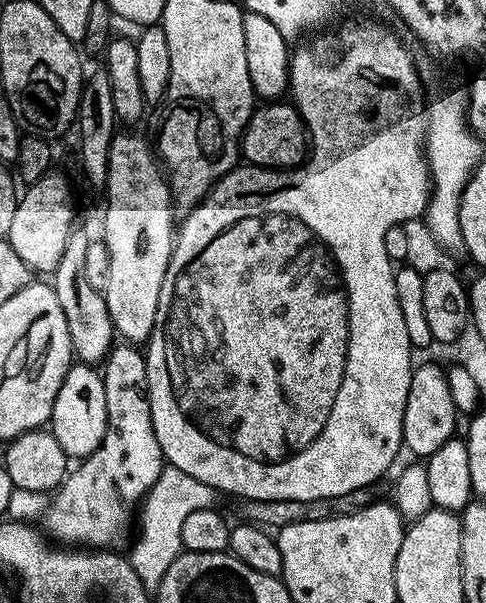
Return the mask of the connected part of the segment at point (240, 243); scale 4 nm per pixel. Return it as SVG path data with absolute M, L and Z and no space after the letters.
M267 216L243 218L235 222L199 258L184 265L173 284L173 305L168 305L169 319L164 325L165 345L167 346L167 370L171 374L171 386L175 390L175 398L183 410L202 432L215 442L228 448L234 448L239 454L256 460L286 460L296 452L301 452L323 430L327 418L331 414L331 406L335 406L335 394L339 394L339 386L345 373L345 359L349 349L349 301L339 275L339 269L324 244L317 248L297 248L297 252L287 254L283 250L273 250L285 246L285 240L297 236L305 238L303 226L297 226L297 220L290 216Z

